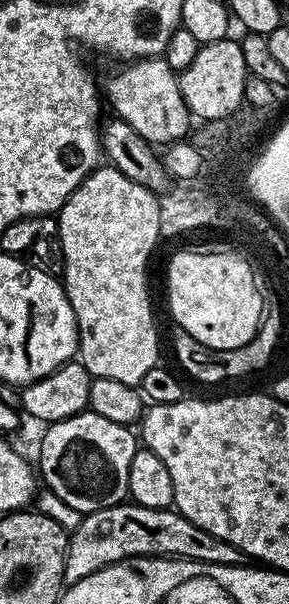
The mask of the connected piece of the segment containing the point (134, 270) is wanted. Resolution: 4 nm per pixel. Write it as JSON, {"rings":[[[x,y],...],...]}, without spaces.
{"rings":[[[106,164],[93,170],[67,196],[56,215],[57,241],[62,241],[60,257],[61,281],[75,312],[78,325],[77,357],[94,378],[120,380],[120,384],[137,387],[144,380],[144,372],[159,365],[158,330],[154,327],[154,310],[150,307],[150,286],[146,283],[146,265],[150,253],[160,241],[161,222],[159,199],[155,191],[144,188],[128,176]]]}

